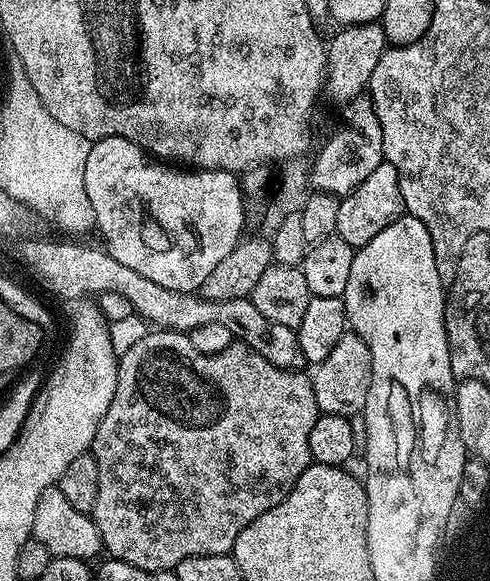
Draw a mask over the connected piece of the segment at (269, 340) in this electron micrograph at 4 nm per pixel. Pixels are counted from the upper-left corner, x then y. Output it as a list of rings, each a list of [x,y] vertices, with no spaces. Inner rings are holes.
[[[75,241],[75,259],[29,259],[31,265],[25,268],[27,275],[32,275],[47,291],[52,291],[59,299],[79,299],[82,295],[98,297],[101,293],[121,293],[133,305],[135,315],[140,320],[148,319],[151,325],[165,331],[181,331],[190,333],[193,329],[201,329],[205,325],[226,325],[229,333],[236,340],[242,341],[253,353],[265,357],[269,365],[277,365],[277,369],[292,373],[304,366],[305,360],[299,344],[299,332],[289,325],[281,325],[278,321],[269,321],[253,305],[250,298],[233,301],[209,301],[202,294],[188,293],[165,289],[165,285],[156,285],[149,277],[141,277],[134,269],[121,265],[117,257],[113,257],[102,246],[86,247],[81,241]]]

